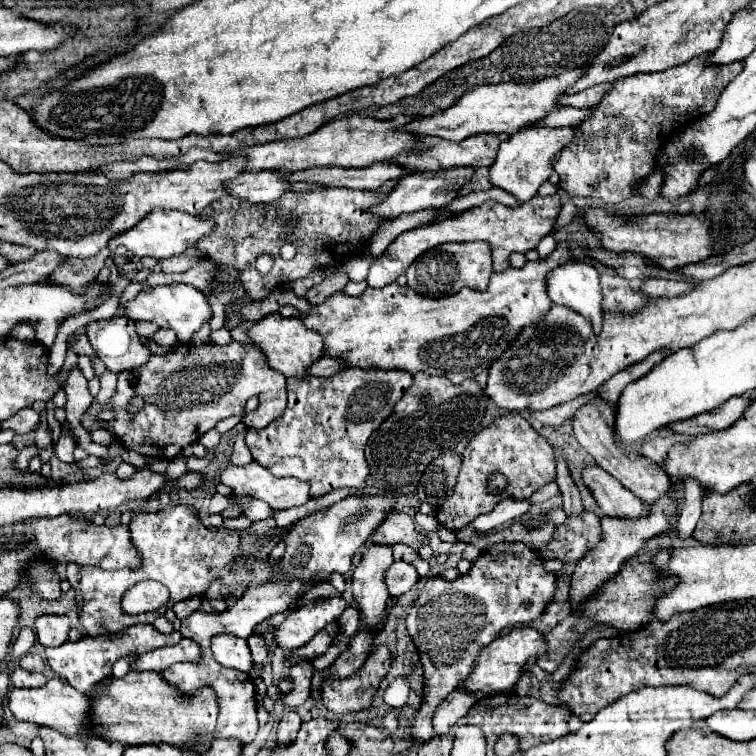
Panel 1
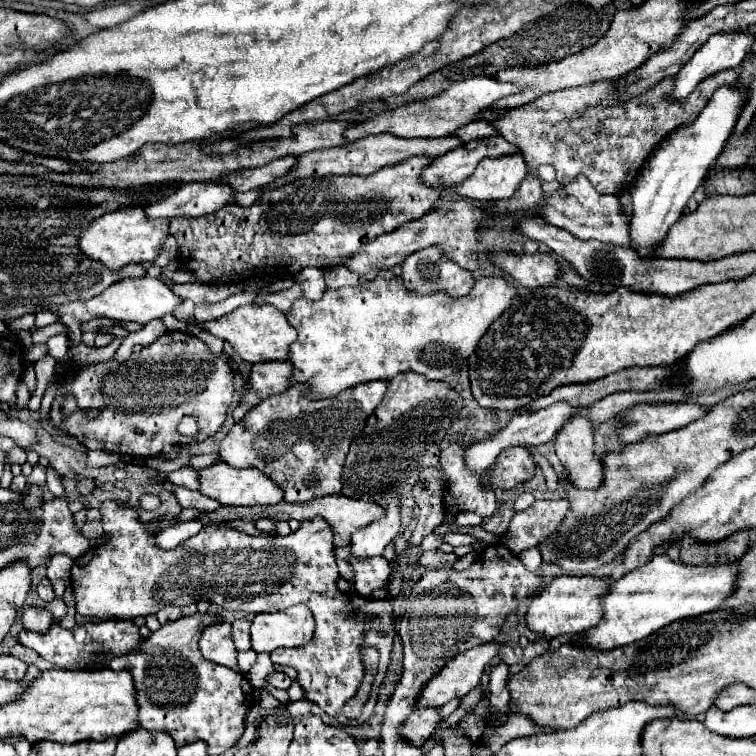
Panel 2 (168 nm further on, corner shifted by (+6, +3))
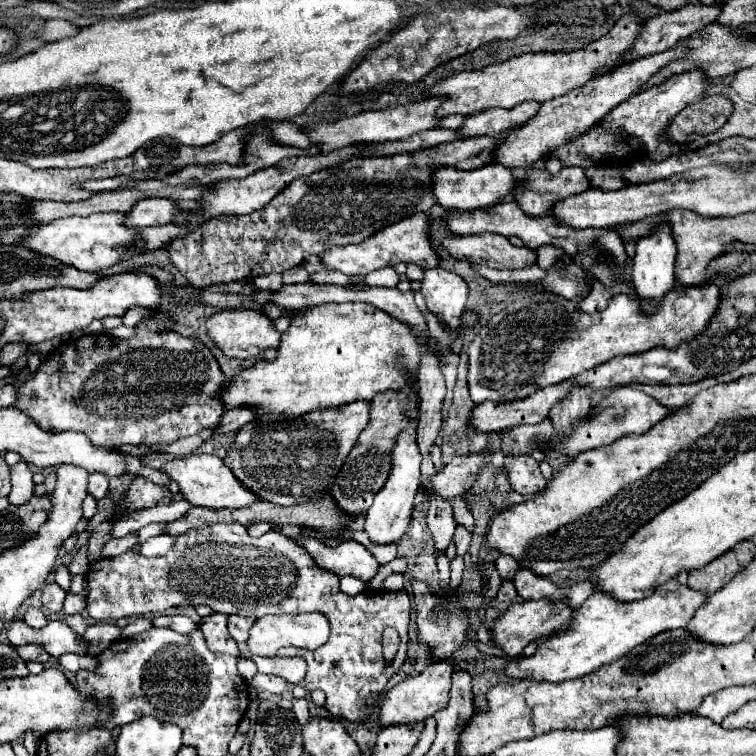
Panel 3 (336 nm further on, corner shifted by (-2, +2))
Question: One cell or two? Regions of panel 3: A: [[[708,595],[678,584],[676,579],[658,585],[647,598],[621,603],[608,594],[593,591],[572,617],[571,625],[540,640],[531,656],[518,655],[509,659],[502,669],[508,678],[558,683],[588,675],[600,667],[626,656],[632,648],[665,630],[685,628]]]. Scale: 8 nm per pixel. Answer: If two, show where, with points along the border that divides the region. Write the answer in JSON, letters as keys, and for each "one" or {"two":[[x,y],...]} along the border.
{"A":"one"}

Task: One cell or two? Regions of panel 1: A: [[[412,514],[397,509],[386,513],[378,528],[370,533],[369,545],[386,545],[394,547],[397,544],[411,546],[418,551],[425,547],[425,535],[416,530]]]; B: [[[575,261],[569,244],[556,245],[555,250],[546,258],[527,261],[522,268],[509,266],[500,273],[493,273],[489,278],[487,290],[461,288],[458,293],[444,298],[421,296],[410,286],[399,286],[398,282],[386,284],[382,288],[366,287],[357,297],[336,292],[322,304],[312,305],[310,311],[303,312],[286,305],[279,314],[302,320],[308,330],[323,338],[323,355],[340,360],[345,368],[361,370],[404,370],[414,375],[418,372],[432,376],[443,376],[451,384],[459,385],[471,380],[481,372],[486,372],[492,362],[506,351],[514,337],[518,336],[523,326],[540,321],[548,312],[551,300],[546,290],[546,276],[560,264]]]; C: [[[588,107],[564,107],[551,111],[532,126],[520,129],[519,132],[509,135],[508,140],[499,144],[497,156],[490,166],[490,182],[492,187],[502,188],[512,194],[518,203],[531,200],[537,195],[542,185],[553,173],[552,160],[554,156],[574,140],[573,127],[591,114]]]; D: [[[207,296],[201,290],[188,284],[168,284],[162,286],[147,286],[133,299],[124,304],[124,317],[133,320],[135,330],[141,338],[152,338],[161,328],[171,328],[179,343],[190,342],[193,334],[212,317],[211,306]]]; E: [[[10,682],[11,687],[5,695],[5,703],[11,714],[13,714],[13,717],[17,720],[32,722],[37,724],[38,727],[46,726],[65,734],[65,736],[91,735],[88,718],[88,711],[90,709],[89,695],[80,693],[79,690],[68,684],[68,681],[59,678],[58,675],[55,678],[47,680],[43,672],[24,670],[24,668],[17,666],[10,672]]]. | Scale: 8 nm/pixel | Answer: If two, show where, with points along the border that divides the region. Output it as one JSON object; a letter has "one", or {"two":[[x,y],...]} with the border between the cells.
{"A":"one","B":"one","C":{"two":[[532,127],[552,127],[572,127]]},"D":{"two":[[135,323],[139,319],[145,319],[155,323],[160,328]]},"E":{"two":[[47,680],[40,687],[11,687]]}}

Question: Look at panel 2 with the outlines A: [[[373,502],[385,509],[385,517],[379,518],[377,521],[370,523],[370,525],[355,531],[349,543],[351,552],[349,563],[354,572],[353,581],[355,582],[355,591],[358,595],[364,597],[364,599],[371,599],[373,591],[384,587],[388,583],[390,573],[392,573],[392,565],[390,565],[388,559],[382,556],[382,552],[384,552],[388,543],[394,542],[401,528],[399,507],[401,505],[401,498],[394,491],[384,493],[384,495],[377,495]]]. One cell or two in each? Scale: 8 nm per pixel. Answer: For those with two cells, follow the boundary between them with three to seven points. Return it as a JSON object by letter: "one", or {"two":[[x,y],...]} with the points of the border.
{"A":{"two":[[350,556],[366,557],[381,556]]}}

